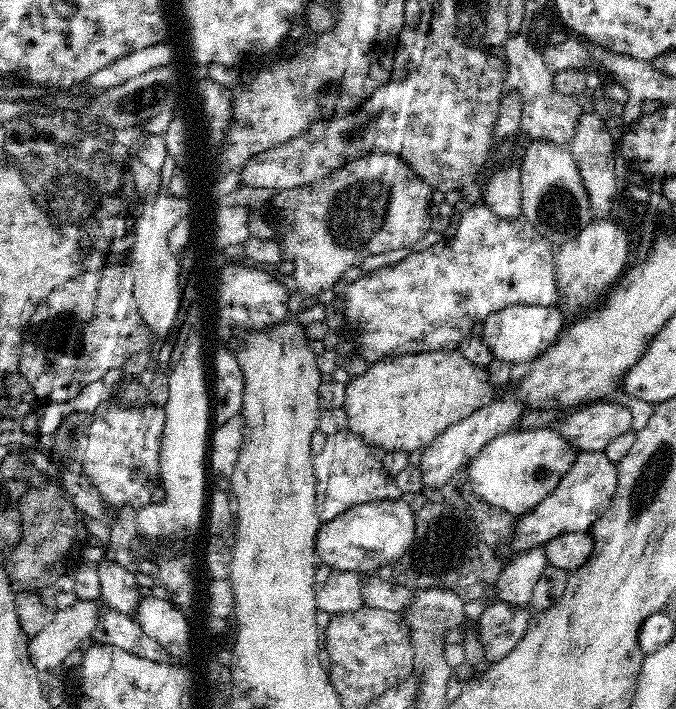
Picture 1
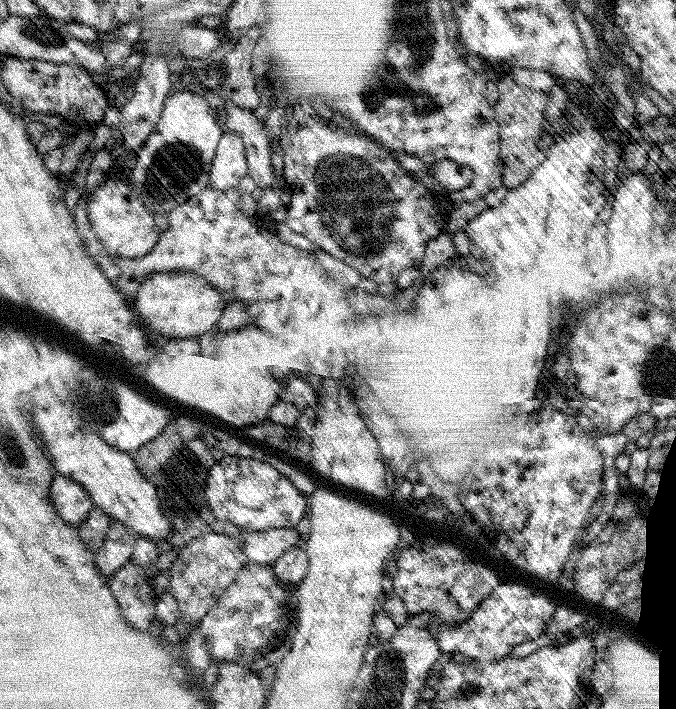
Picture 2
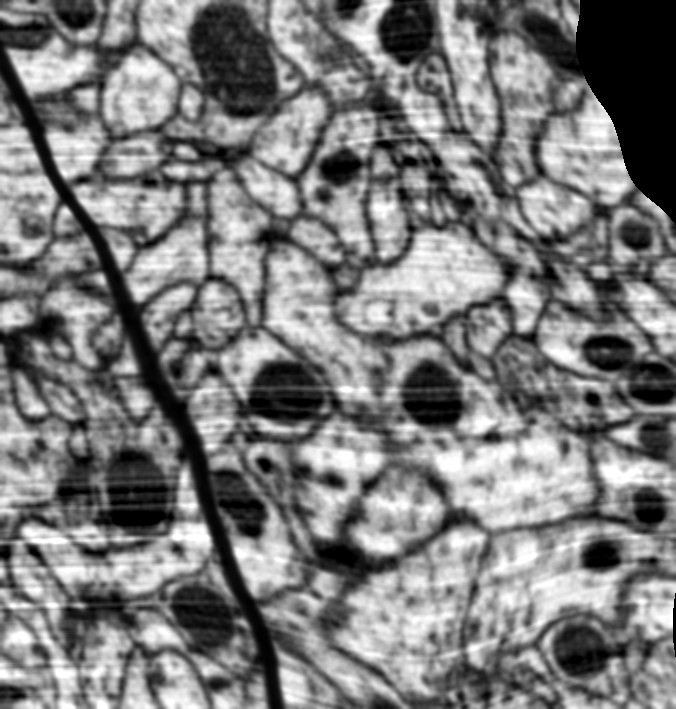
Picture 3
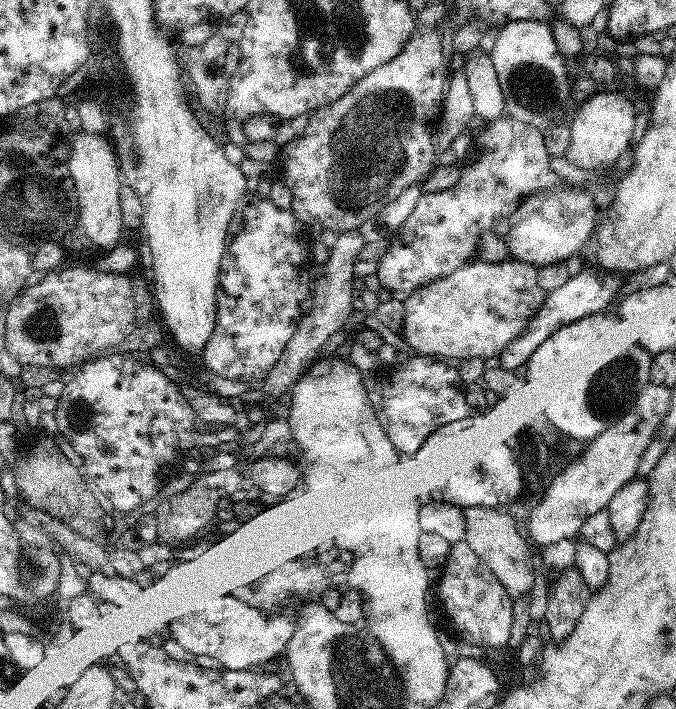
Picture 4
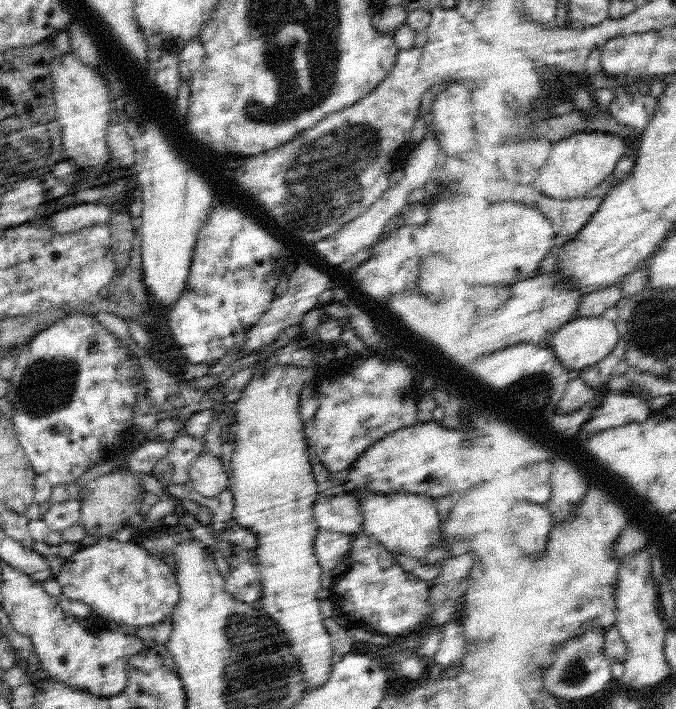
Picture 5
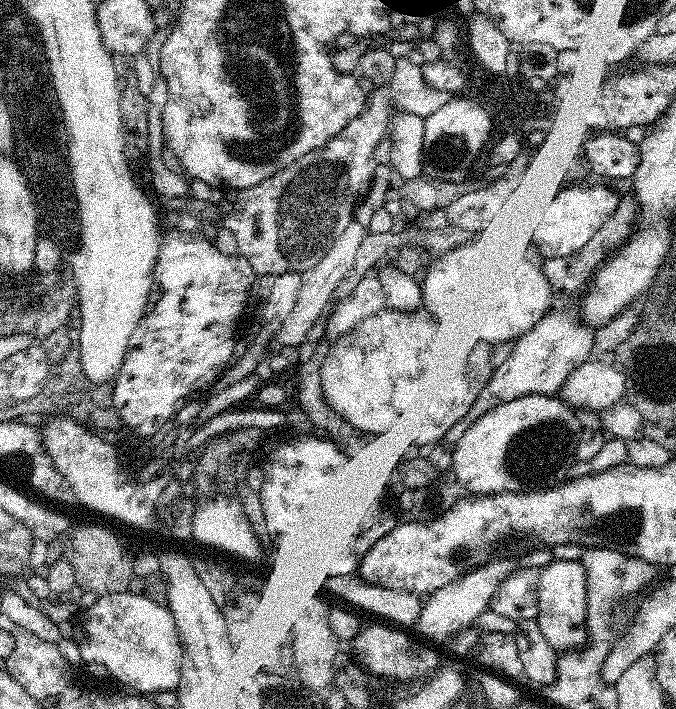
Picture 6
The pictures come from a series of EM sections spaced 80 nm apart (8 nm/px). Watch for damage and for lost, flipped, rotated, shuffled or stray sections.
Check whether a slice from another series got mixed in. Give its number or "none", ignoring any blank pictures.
3

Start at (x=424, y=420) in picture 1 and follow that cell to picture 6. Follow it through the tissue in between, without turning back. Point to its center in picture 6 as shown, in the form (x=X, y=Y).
(x=401, y=375)

